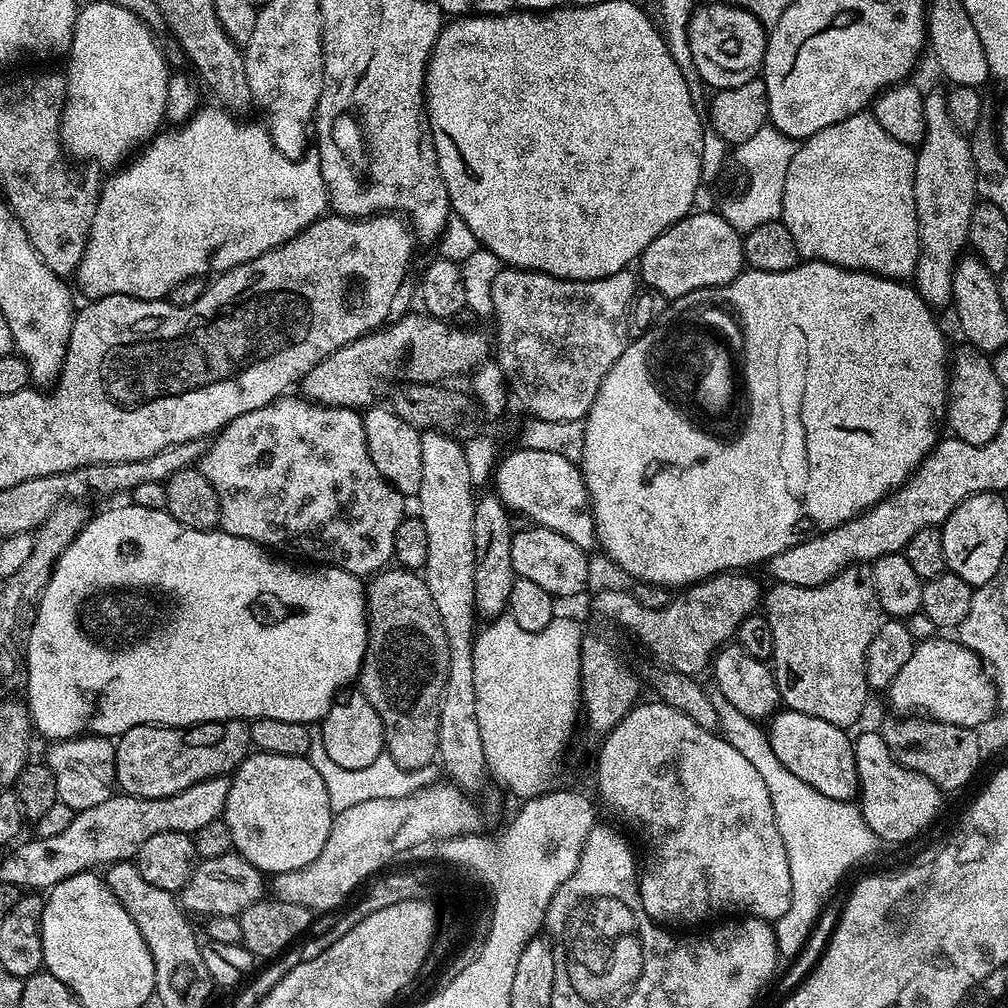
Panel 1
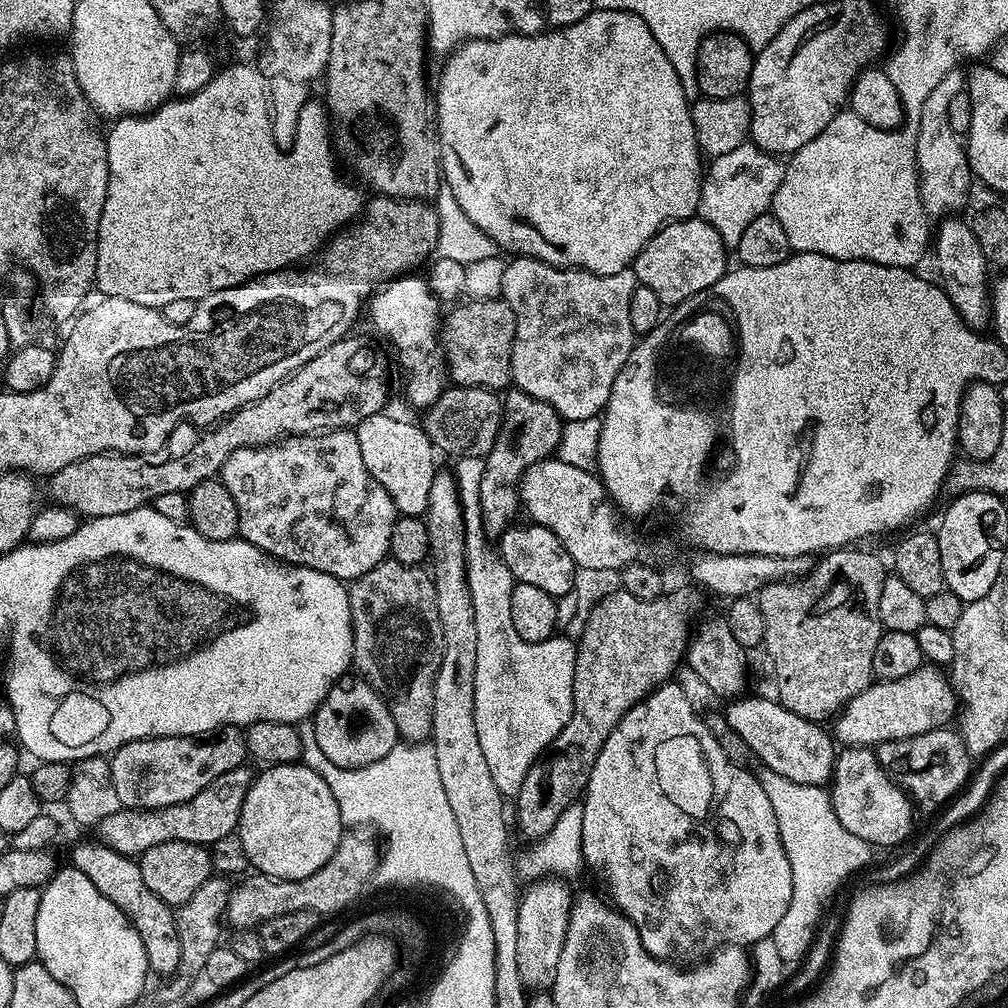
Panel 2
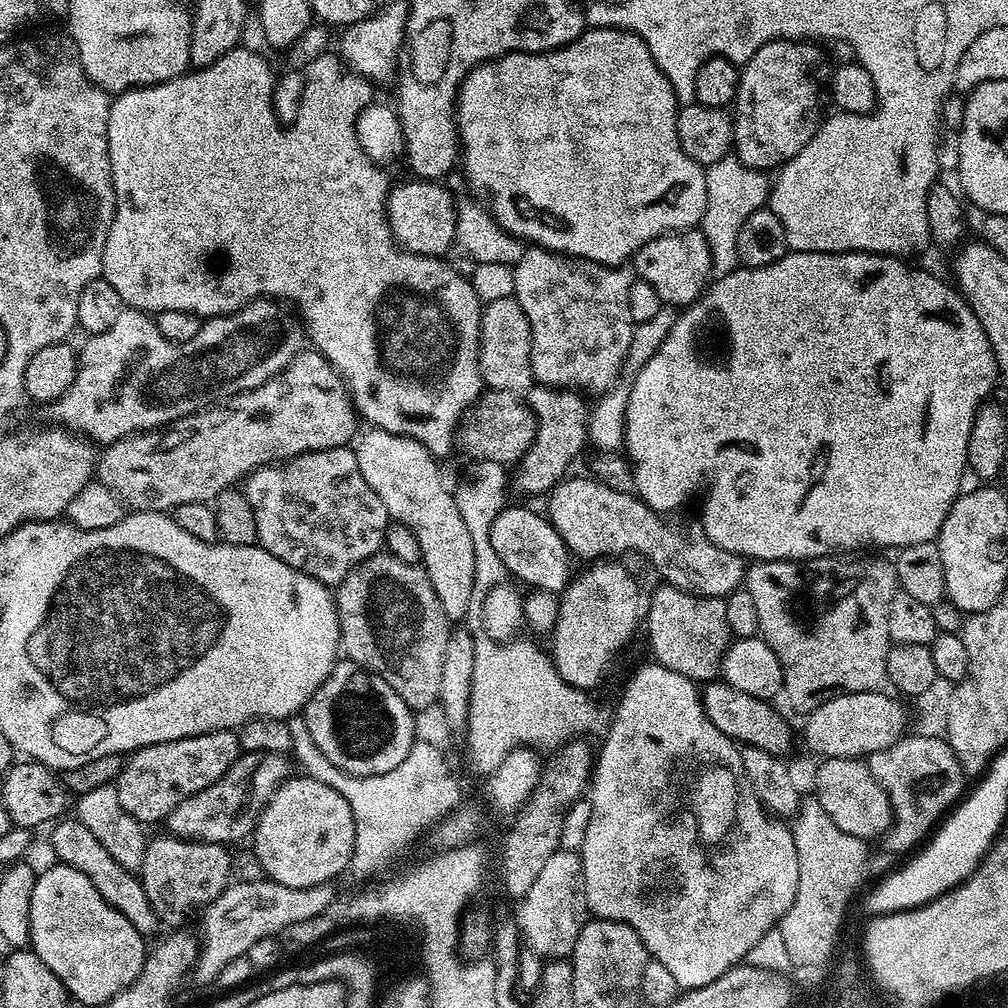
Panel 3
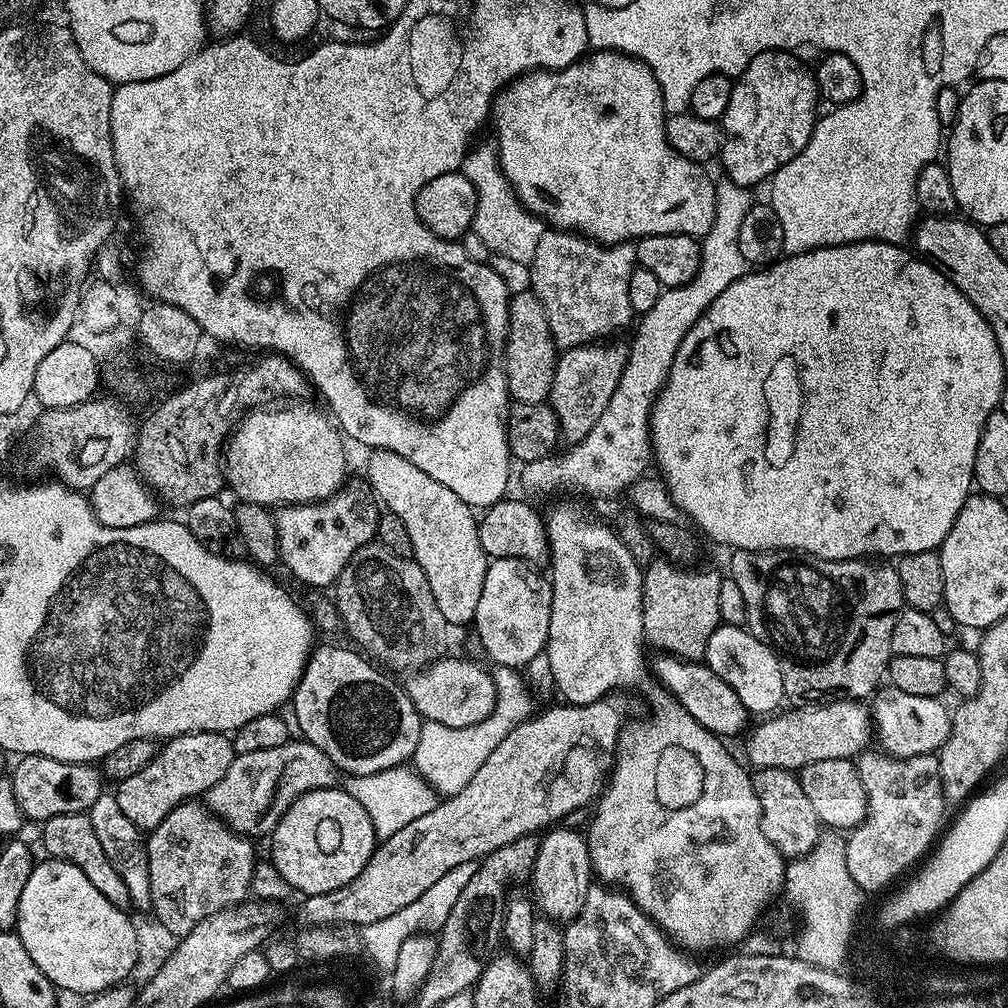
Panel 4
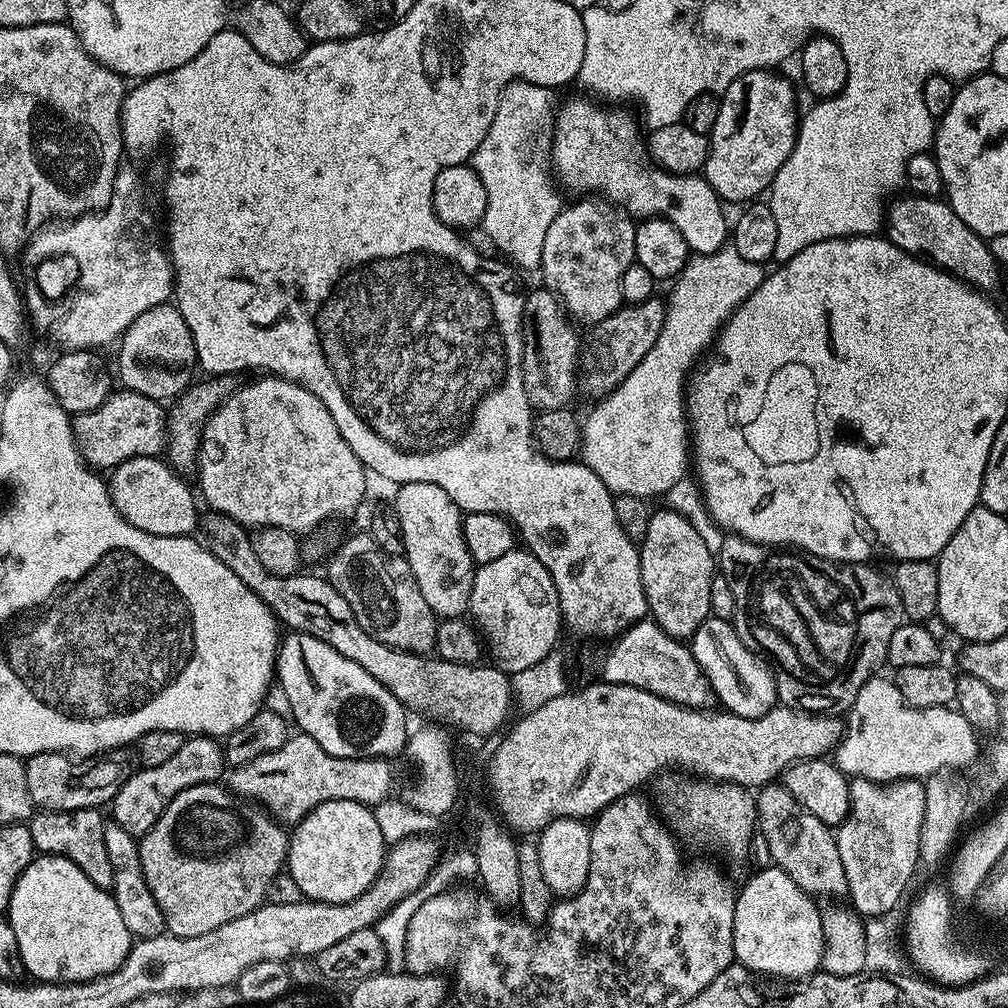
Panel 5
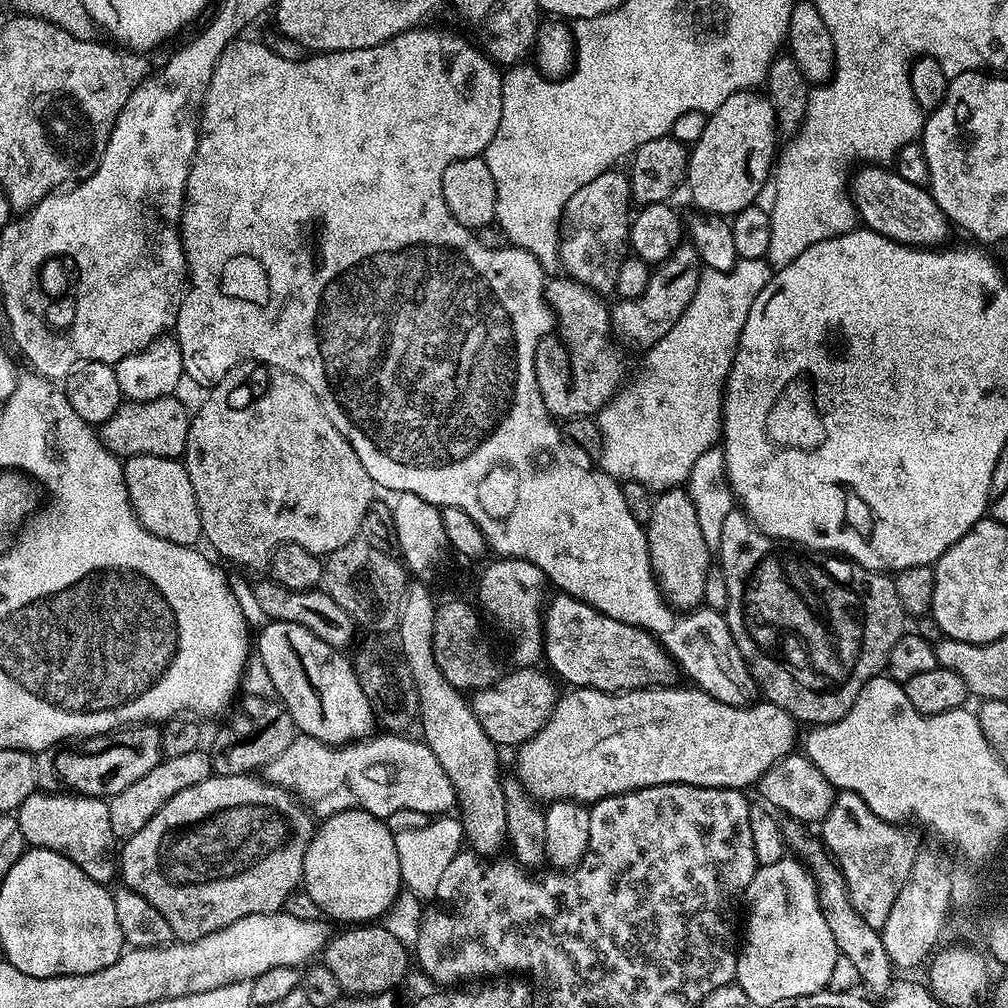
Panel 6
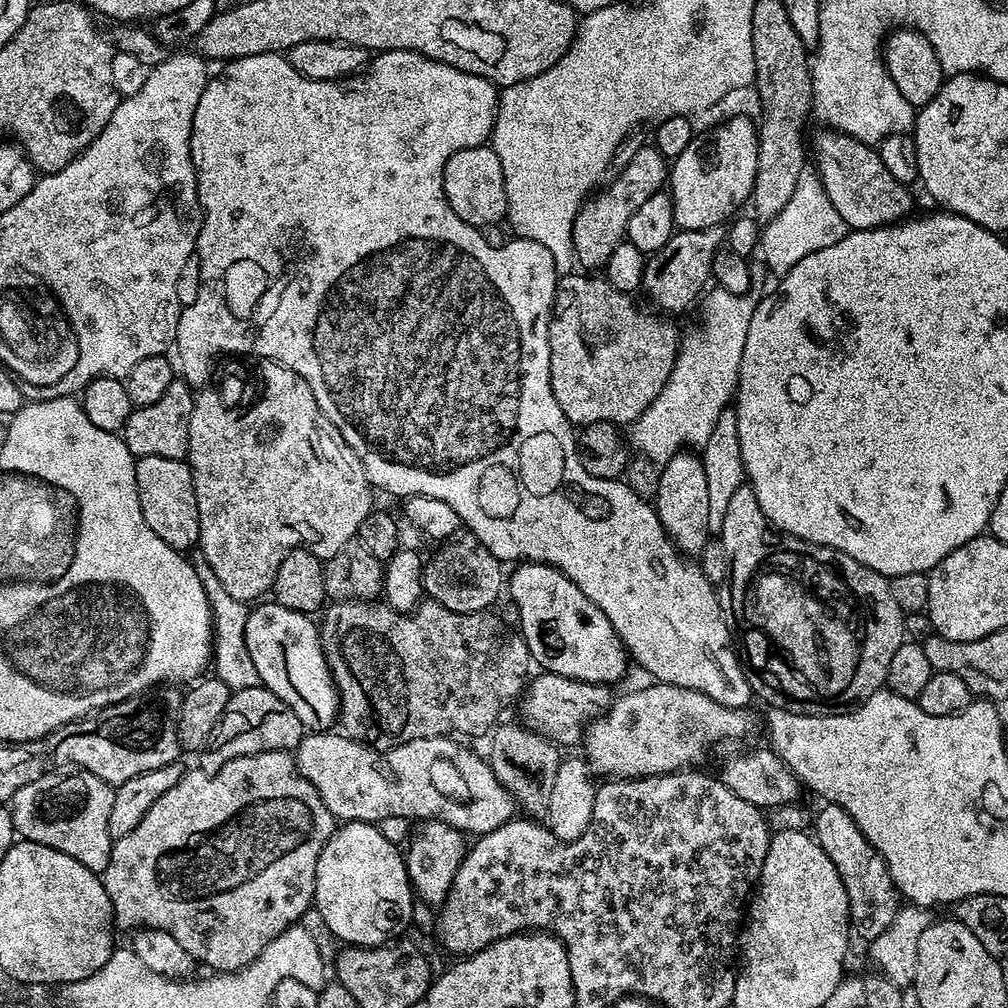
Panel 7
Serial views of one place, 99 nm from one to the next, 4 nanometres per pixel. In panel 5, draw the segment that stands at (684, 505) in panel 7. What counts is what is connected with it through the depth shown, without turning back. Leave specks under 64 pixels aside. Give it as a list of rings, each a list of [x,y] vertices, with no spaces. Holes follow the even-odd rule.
[[[661,507],[661,512],[653,511],[650,515],[650,526],[646,526],[646,534],[639,541],[640,569],[642,570],[642,590],[646,594],[646,602],[651,619],[666,630],[675,640],[687,641],[696,633],[698,626],[712,616],[710,610],[710,582],[718,575],[718,560],[712,555],[709,547],[702,542],[702,537],[694,530],[694,526],[680,513],[671,508]]]

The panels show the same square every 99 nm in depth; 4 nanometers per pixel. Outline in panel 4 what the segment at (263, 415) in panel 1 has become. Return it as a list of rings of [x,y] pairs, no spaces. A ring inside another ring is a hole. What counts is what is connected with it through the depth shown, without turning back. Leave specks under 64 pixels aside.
[[[345,483],[330,498],[319,500],[317,504],[289,504],[275,509],[276,530],[278,532],[279,563],[296,580],[309,584],[312,588],[331,589],[342,570],[350,562],[352,555],[360,548],[373,543],[376,539],[376,517],[378,504],[373,493],[363,483]]]

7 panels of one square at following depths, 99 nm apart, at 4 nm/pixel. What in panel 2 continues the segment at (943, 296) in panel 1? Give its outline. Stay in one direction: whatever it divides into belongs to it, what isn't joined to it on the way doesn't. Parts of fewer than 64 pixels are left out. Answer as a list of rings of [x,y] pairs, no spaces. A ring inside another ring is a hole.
[[[952,68],[936,80],[932,89],[923,93],[914,135],[916,137],[916,170],[920,174],[920,197],[929,217],[948,218],[960,214],[974,185],[972,167],[968,165],[968,149],[961,133],[950,130],[950,102],[965,91],[966,76]]]

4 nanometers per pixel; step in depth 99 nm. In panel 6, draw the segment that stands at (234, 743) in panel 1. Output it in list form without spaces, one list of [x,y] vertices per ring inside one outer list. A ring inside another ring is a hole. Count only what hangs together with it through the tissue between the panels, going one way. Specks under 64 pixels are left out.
[[[197,750],[190,754],[181,754],[179,758],[164,758],[150,774],[142,774],[138,782],[126,786],[118,794],[114,794],[108,800],[108,809],[110,810],[110,830],[114,830],[117,841],[123,842],[130,839],[174,794],[182,794],[190,786],[198,786],[198,782],[206,782],[208,776],[213,775],[212,758],[207,751]]]

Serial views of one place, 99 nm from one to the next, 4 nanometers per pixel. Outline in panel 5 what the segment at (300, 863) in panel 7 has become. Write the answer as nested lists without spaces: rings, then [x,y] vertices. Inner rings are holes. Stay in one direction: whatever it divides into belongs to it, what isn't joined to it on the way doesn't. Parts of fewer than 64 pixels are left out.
[[[213,782],[190,786],[190,790],[182,790],[182,794],[178,794],[178,798],[174,798],[174,802],[170,802],[170,806],[166,806],[166,810],[160,815],[158,822],[154,822],[152,829],[138,840],[142,874],[146,878],[146,886],[150,886],[150,894],[154,894],[154,902],[158,902],[158,910],[162,910],[165,929],[174,936],[198,938],[198,934],[210,934],[210,930],[218,930],[222,926],[226,926],[226,922],[250,914],[265,903],[268,888],[276,876],[283,873],[286,868],[289,833],[286,831],[285,825],[274,819],[273,816],[269,816],[259,804],[237,796],[235,792],[229,790],[225,785],[224,789],[222,785],[223,783]]]

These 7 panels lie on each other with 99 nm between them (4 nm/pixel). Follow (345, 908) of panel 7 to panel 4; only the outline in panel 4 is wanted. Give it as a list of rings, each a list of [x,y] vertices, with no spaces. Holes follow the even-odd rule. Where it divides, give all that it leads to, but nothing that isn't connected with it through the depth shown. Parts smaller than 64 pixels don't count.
[[[343,787],[319,788],[302,794],[282,814],[276,829],[270,834],[270,861],[278,873],[297,893],[304,896],[326,894],[354,882],[370,862],[378,843],[370,817]]]

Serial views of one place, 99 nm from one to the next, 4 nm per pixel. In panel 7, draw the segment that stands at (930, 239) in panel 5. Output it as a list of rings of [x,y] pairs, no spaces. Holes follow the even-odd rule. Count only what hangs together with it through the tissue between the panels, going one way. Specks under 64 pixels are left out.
[[[824,130],[816,140],[814,168],[826,198],[830,198],[830,206],[842,214],[842,222],[846,222],[849,229],[884,228],[905,219],[913,211],[912,196],[908,193],[911,191],[898,183],[890,170],[886,170],[879,151],[873,145],[863,144],[855,136]]]

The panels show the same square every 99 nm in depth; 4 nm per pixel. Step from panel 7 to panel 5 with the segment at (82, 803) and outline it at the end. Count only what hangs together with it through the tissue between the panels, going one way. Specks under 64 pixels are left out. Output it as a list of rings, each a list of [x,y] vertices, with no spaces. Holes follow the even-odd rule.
[[[94,808],[73,812],[37,811],[32,819],[27,821],[32,835],[33,849],[45,856],[61,856],[74,862],[74,866],[78,866],[78,870],[82,870],[82,874],[86,874],[86,878],[94,882],[94,886],[111,889],[114,882],[114,870],[110,866],[110,858],[106,855],[104,841],[106,820],[100,815],[101,813]]]

